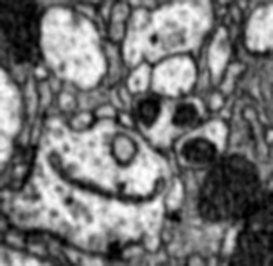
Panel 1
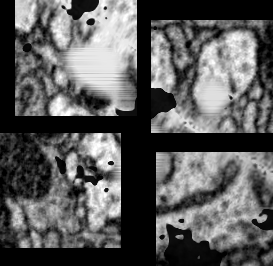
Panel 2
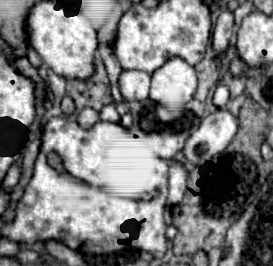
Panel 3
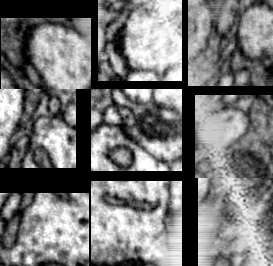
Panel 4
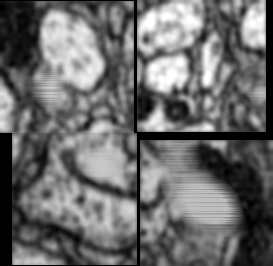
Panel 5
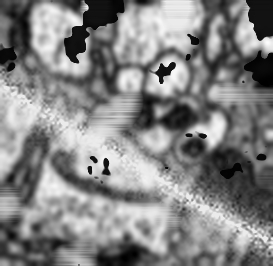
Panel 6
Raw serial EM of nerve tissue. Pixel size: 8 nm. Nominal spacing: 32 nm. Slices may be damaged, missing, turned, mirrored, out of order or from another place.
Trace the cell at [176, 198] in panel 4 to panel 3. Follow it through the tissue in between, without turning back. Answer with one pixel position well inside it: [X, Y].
[177, 181]

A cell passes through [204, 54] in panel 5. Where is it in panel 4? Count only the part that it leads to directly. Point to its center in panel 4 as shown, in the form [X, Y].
[229, 8]

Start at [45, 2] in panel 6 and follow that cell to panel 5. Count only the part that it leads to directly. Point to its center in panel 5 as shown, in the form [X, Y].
[68, 43]

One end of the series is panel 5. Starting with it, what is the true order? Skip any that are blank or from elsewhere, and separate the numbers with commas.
5, 1, 2, 6, 3, 4

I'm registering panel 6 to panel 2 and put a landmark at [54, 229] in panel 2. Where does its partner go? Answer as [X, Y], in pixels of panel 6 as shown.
[200, 255]

